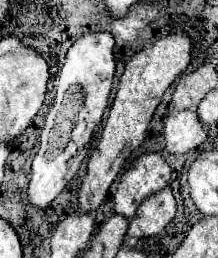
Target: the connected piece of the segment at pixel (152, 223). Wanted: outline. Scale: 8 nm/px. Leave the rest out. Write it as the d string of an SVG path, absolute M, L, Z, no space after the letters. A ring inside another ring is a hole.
M170 187L146 197L136 211L136 217L130 219L128 237L148 237L160 233L176 215L176 199Z

